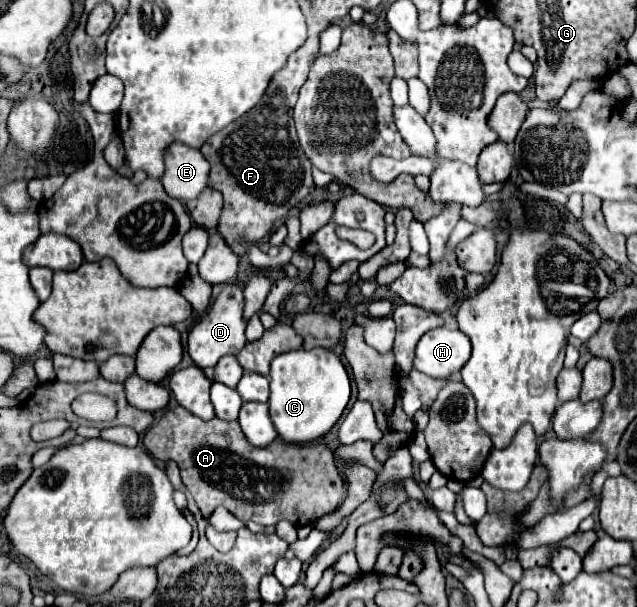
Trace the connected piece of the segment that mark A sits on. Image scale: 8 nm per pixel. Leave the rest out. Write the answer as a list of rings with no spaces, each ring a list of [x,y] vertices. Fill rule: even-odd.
[[[182,406],[166,408],[162,418],[146,430],[144,446],[154,458],[174,460],[180,466],[182,482],[194,496],[204,520],[224,500],[236,500],[236,504],[244,504],[240,512],[232,512],[236,518],[254,520],[262,526],[274,526],[280,520],[306,526],[336,510],[346,496],[344,480],[326,444],[298,446],[274,440],[266,448],[256,448],[244,438],[238,422],[224,422],[220,418],[204,422]]]

